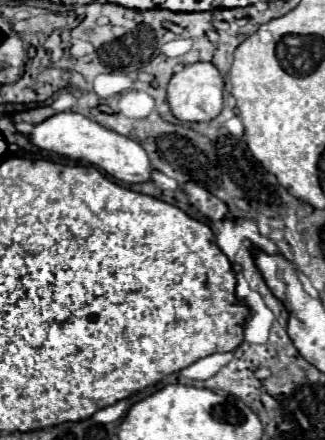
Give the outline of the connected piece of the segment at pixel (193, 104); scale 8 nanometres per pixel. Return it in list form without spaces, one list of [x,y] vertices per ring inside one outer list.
[[[193,63],[185,65],[183,71],[175,73],[167,87],[167,101],[171,113],[179,121],[187,123],[203,123],[215,119],[223,109],[223,79],[219,71],[211,63]]]

